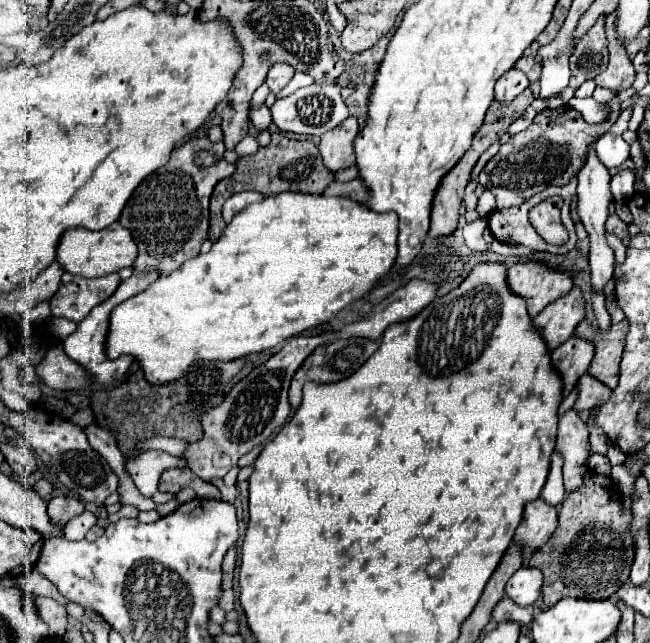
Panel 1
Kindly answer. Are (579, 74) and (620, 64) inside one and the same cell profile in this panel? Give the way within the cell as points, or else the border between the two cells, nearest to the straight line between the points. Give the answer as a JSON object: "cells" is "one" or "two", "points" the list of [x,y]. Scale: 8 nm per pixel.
{"cells":"two","points":[[593,80],[601,72],[605,71],[605,68],[608,66],[608,61]]}

